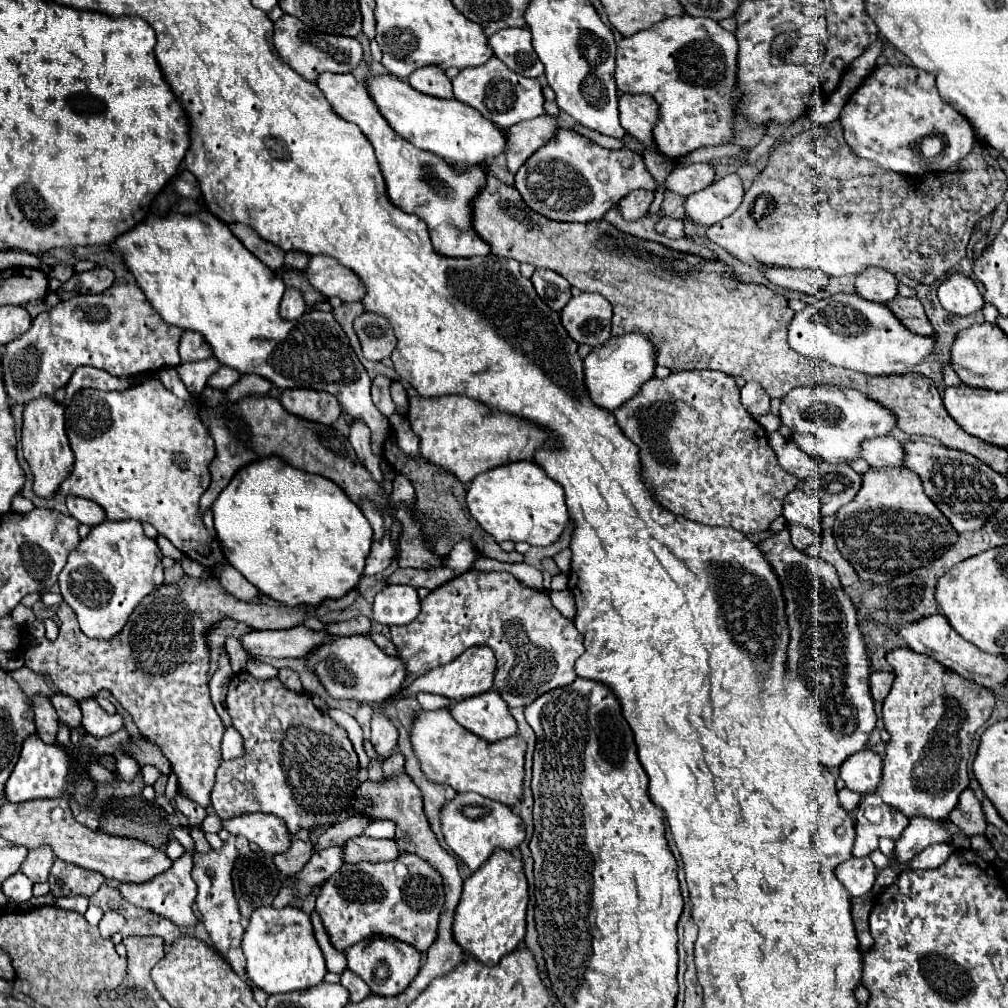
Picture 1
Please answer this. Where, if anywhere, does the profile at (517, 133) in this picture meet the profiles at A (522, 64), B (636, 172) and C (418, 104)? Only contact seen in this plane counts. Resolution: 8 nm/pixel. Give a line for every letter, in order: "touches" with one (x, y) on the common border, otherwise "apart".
A: apart
B: touches (536, 150)
C: touches (505, 141)

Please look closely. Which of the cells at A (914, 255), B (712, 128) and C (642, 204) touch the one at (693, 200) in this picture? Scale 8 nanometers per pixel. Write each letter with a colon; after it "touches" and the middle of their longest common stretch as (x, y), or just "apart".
A: touches (732, 211)
B: apart
C: apart

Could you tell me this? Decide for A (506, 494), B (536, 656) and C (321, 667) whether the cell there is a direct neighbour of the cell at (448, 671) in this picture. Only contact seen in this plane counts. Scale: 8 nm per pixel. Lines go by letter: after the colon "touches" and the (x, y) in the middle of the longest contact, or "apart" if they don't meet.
A: apart
B: touches (460, 654)
C: touches (389, 699)

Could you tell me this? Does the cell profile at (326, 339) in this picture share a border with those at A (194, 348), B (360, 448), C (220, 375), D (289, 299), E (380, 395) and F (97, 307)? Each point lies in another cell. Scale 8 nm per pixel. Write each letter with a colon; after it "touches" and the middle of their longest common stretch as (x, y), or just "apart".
A: touches (203, 337)
B: touches (369, 436)
C: touches (231, 368)
D: touches (280, 313)
E: touches (374, 404)
F: touches (156, 309)

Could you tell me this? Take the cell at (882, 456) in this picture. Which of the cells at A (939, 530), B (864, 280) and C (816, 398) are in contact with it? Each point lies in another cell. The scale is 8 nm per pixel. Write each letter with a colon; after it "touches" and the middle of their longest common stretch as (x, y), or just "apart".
A: touches (886, 467)
B: apart
C: touches (866, 440)

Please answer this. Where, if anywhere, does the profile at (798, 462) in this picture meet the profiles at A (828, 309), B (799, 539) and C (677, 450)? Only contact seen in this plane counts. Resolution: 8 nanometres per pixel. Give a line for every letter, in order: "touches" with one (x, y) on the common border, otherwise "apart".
A: apart
B: apart
C: touches (780, 463)

